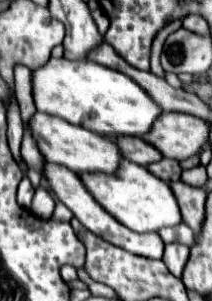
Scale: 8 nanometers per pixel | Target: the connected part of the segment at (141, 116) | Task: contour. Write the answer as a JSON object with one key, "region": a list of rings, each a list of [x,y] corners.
{"region":[[[54,56],[42,64],[42,68],[32,72],[32,98],[38,112],[58,116],[102,136],[142,136],[150,132],[152,122],[162,112],[128,76],[90,60],[66,60]]]}

